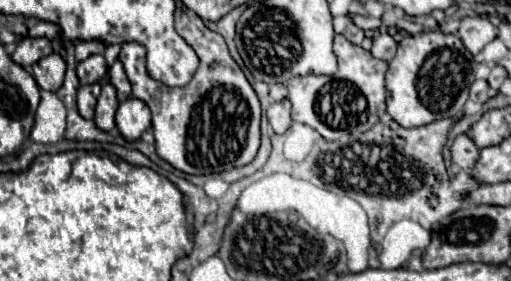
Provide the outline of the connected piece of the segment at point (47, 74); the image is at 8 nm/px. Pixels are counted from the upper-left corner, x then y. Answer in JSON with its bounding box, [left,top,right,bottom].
[32,53,66,91]

